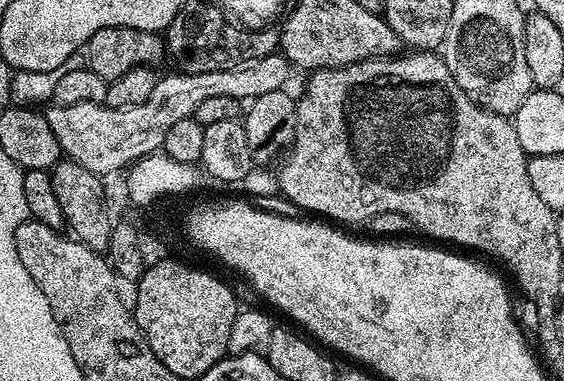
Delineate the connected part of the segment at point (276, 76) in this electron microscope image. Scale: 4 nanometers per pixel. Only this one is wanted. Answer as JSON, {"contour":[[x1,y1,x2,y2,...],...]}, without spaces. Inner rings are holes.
{"contour":[[263,54,245,66,230,67,226,71,209,71,208,73,163,74,158,80,156,89,148,96,148,101,131,107,107,107,105,103,85,103,84,105,68,105,45,108,44,114,48,125,52,125,52,133,62,146,62,154,74,163,84,165,99,177,106,177,109,171,121,172,143,159,146,155,155,154,161,148,164,137,168,137,168,129,176,125,176,121,191,118,197,112,200,101,208,101,208,97,232,97,243,101,253,101,264,97,264,93,276,93,287,86,292,65,285,55]]}

